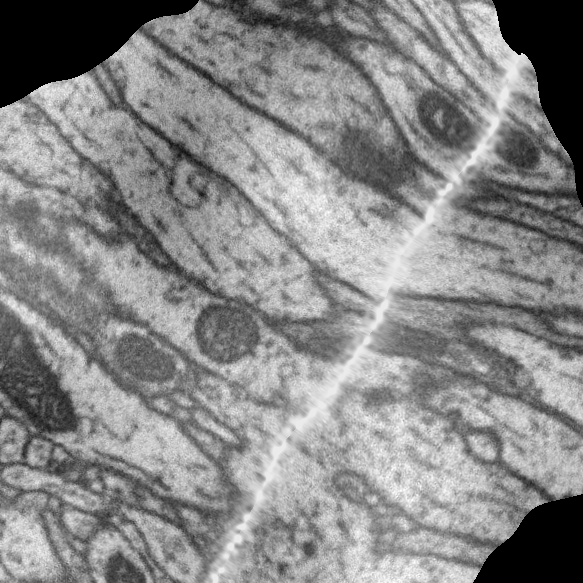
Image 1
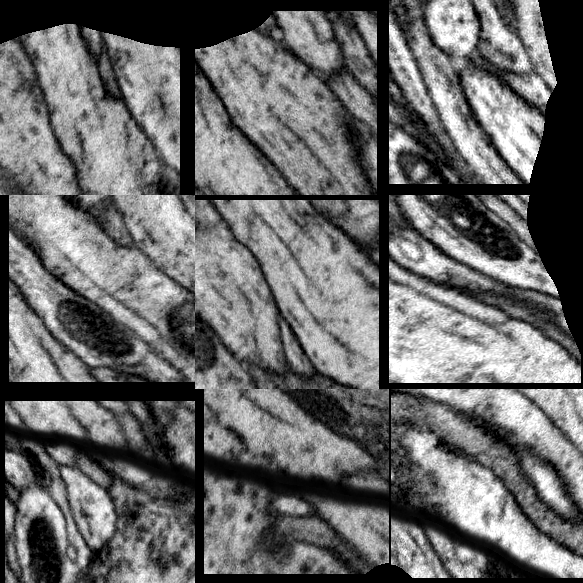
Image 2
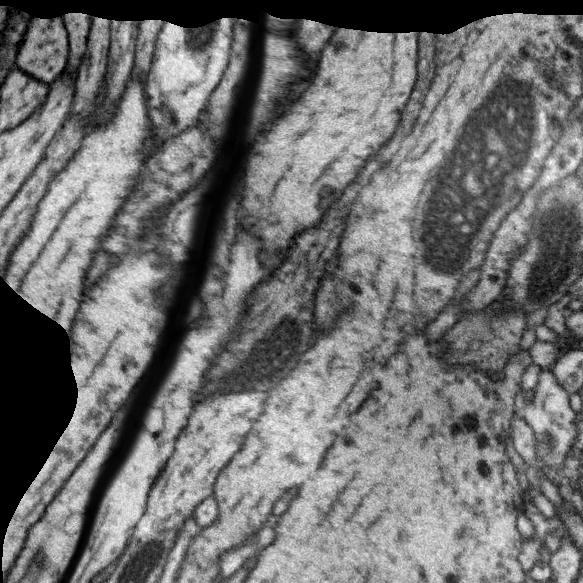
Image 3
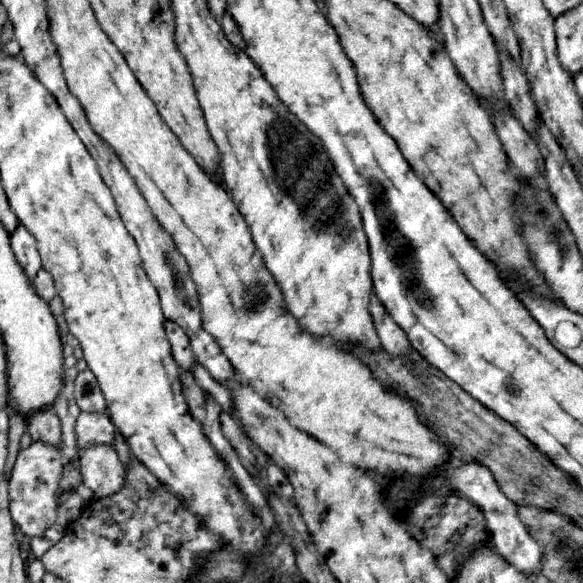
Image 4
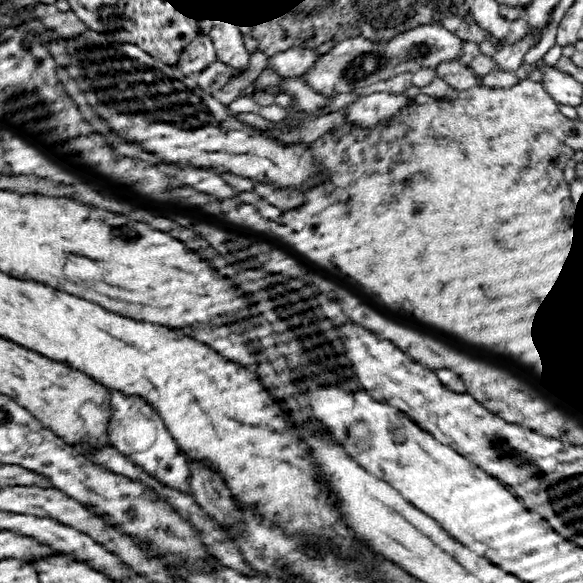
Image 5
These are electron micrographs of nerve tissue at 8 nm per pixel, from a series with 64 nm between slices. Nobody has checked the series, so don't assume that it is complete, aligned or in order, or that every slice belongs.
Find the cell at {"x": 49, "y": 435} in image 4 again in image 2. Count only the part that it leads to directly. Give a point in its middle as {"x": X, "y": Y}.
{"x": 17, "y": 467}

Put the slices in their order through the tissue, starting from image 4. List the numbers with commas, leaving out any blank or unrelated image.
4, 2, 1, 5, 3

